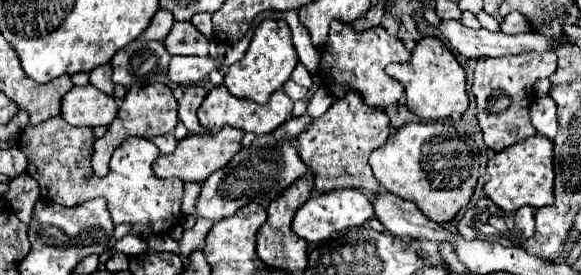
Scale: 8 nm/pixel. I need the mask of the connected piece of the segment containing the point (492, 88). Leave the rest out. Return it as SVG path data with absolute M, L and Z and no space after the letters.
M517 54L503 58L479 58L475 66L473 94L477 102L477 122L483 132L487 148L501 152L507 146L535 136L537 130L529 118L529 106L533 100L533 84L541 78L549 78L557 70L557 54Z

